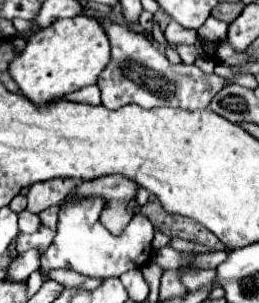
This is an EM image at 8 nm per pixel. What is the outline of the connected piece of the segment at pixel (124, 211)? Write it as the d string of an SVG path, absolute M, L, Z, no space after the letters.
M113 174L113 176L103 176L99 180L93 182L83 182L75 194L77 196L103 196L107 200L105 210L101 214L101 224L111 232L123 232L123 228L129 224L133 212L129 210L129 202L135 200L139 186L121 176L121 174Z

